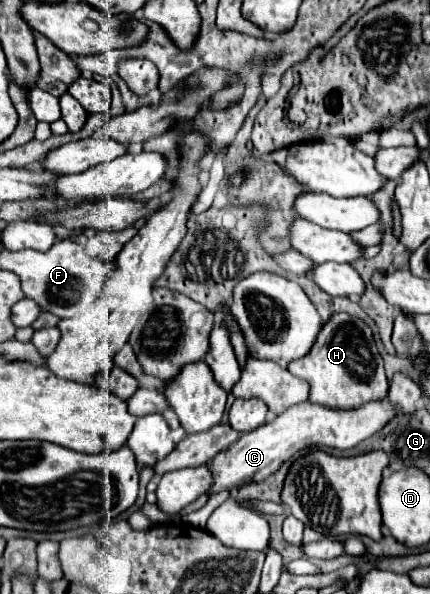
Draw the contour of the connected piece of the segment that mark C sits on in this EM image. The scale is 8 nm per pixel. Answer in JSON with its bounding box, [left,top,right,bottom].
[208,399,400,493]

